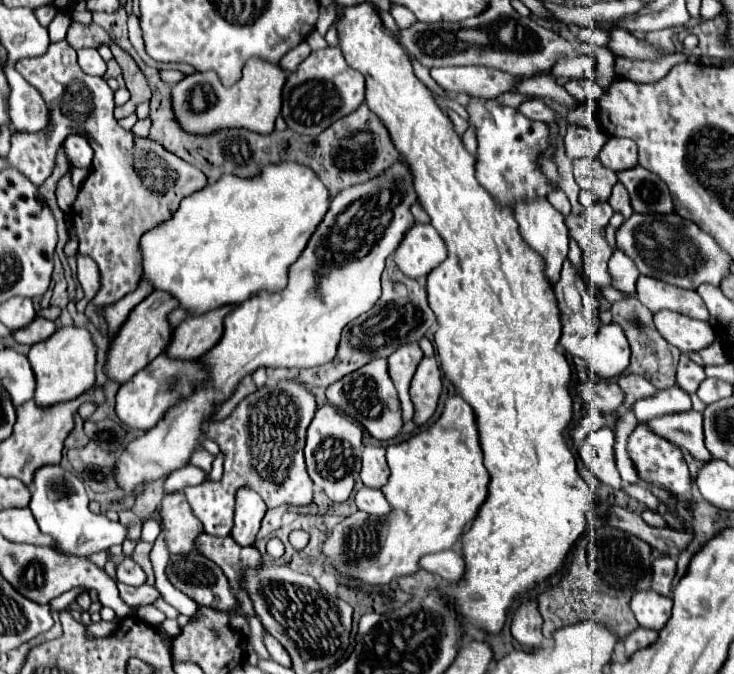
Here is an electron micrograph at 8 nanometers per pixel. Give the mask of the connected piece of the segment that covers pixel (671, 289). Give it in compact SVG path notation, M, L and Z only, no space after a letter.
M640 276L636 284L638 300L650 308L652 312L672 310L696 320L708 320L708 310L694 290L682 290L678 286L666 284L662 280L654 280L650 276Z

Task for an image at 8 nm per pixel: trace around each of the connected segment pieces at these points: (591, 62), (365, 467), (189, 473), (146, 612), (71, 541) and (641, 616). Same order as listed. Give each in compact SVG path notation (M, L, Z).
M578 55L571 59L567 59L564 61L559 61L551 70L550 75L543 75L543 76L554 76L554 80L556 80L560 76L566 76L572 80L580 80L592 77L593 72L596 70L596 59L594 56L587 56L587 55Z
M366 446L362 450L362 472L360 478L368 488L382 488L388 480L386 450L380 446Z
M186 466L180 468L176 472L172 472L166 482L164 482L164 490L166 492L180 492L186 486L194 486L194 484L202 484L208 480L208 472L198 468L198 466Z
M144 606L144 608L138 610L138 618L140 618L142 622L150 624L150 626L156 626L156 624L160 624L166 616L164 616L160 610L156 610L154 606Z
M44 466L36 472L30 490L32 490L32 500L28 508L32 510L42 534L54 538L52 544L54 552L64 556L90 558L92 554L110 550L114 544L124 542L126 528L120 522L110 522L104 514L94 514L88 508L84 482L76 478L72 472L60 466Z
M652 590L636 592L630 600L630 608L640 626L662 630L672 616L672 598L658 596Z

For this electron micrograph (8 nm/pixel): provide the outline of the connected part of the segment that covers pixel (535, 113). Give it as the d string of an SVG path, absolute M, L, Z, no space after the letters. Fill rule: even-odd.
M526 100L526 102L518 104L516 110L530 120L542 120L542 122L552 122L554 120L554 114L544 106L542 100Z

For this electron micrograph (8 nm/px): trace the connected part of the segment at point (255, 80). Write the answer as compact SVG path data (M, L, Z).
M252 58L246 62L242 70L242 78L232 88L224 88L214 72L194 72L170 88L174 120L178 120L178 126L184 132L192 132L194 136L208 136L210 132L218 132L226 128L246 128L258 134L270 134L274 132L274 120L280 114L280 94L284 82L286 82L286 72L278 64L268 64L260 58Z

